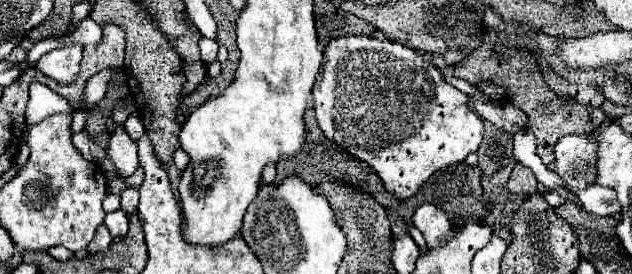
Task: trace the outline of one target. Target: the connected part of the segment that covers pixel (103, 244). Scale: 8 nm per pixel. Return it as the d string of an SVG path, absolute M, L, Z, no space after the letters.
M100 226L100 228L96 230L92 242L88 244L88 254L96 254L96 252L106 250L106 248L110 246L110 242L112 242L112 240L110 240L110 234L108 234L106 226Z

